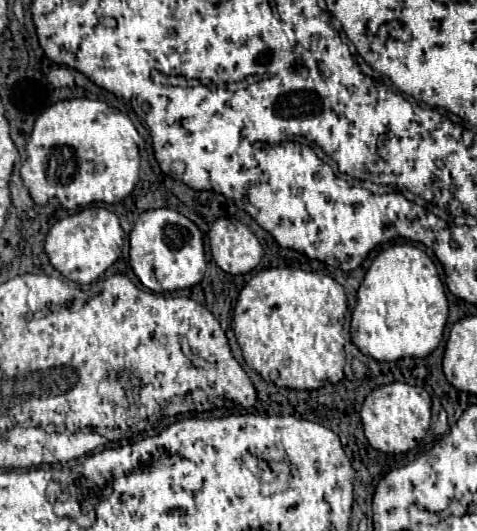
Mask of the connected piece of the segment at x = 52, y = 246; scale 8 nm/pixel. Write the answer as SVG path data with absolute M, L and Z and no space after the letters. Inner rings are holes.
M89 206L89 208L83 208L83 210L63 218L63 220L57 220L49 228L47 238L45 238L45 252L47 252L53 268L57 268L67 280L73 280L79 284L95 282L119 258L121 248L123 248L123 228L119 226L119 218L101 206Z

